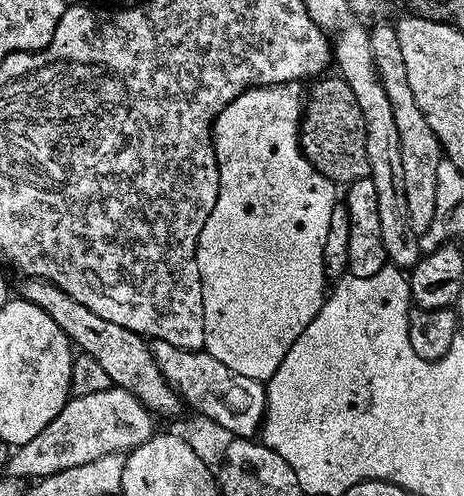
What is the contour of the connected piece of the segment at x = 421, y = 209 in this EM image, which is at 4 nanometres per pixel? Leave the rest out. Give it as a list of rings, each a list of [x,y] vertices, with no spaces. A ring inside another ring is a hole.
[[[392,25],[377,26],[369,30],[371,52],[377,66],[382,86],[390,97],[394,110],[395,124],[399,132],[403,162],[403,201],[405,217],[410,231],[422,232],[434,225],[433,217],[438,217],[436,208],[436,168],[443,159],[441,141],[435,136],[431,124],[419,110],[415,96],[411,94],[411,84],[407,84],[407,68],[403,68],[403,48],[399,48],[399,36]]]

